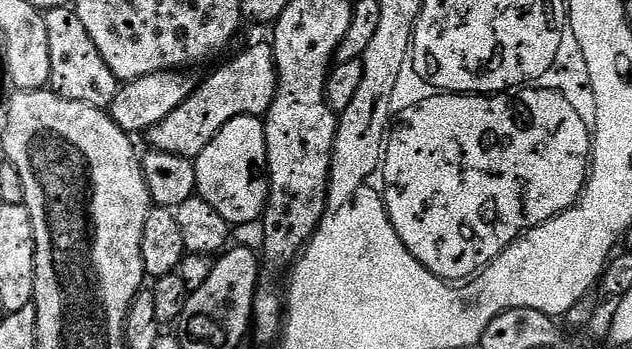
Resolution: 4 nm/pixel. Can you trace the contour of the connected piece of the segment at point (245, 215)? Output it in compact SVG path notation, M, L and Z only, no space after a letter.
M237 117L228 123L200 151L194 161L196 193L216 207L231 227L250 225L266 211L270 179L266 168L266 127L262 117Z

